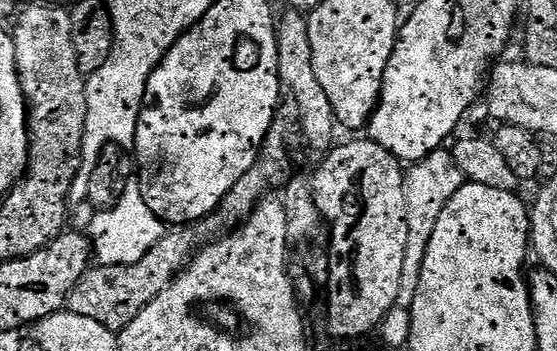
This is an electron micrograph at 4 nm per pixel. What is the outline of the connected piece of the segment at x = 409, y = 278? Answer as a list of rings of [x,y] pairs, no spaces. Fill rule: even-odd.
[[[450,150],[433,152],[409,165],[404,186],[408,210],[408,250],[404,250],[404,274],[400,278],[399,305],[408,306],[416,298],[416,290],[420,286],[420,270],[424,266],[424,254],[428,250],[428,242],[432,242],[432,230],[440,214],[444,214],[444,206],[452,202],[452,194],[456,194],[456,190],[460,190],[465,183],[466,175],[454,161],[453,151]]]

